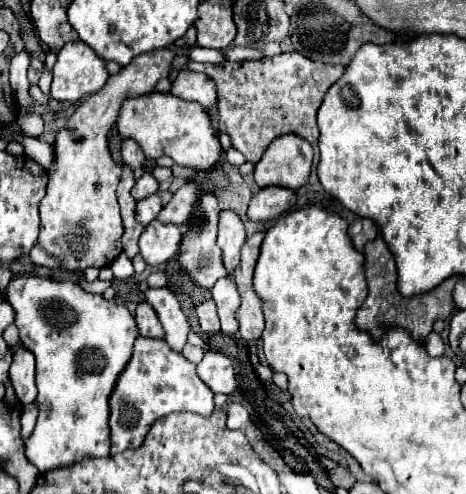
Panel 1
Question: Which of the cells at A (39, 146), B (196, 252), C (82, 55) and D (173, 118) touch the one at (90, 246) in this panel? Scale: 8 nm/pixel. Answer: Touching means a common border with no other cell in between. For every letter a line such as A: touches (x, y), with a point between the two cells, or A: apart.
A: touches (54, 155)
B: apart
C: touches (98, 90)
D: touches (128, 98)

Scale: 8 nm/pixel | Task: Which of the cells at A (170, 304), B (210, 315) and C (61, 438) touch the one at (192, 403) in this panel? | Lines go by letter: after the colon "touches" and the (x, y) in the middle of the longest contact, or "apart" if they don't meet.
A: touches (169, 347)
B: apart
C: touches (112, 390)

